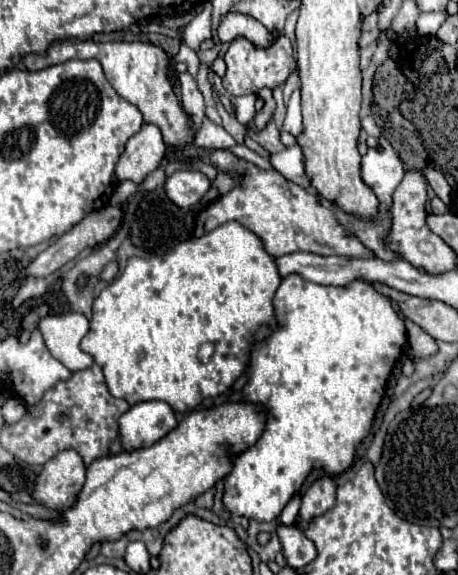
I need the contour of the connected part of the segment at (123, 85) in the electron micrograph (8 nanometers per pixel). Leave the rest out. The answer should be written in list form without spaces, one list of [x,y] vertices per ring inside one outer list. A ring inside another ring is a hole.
[[[68,39],[68,41],[54,43],[48,49],[48,55],[44,55],[44,57],[26,55],[24,65],[26,65],[26,69],[34,71],[34,69],[46,69],[46,65],[58,65],[62,61],[70,61],[74,57],[96,59],[102,65],[106,79],[116,89],[116,93],[138,107],[138,111],[144,117],[144,123],[152,123],[152,125],[160,127],[164,143],[168,147],[184,151],[190,145],[194,145],[194,135],[196,135],[194,123],[192,123],[190,115],[182,109],[182,105],[172,89],[172,83],[168,79],[168,55],[164,53],[164,49],[160,49],[158,45],[152,45],[152,43],[142,43],[142,41],[101,43]]]

